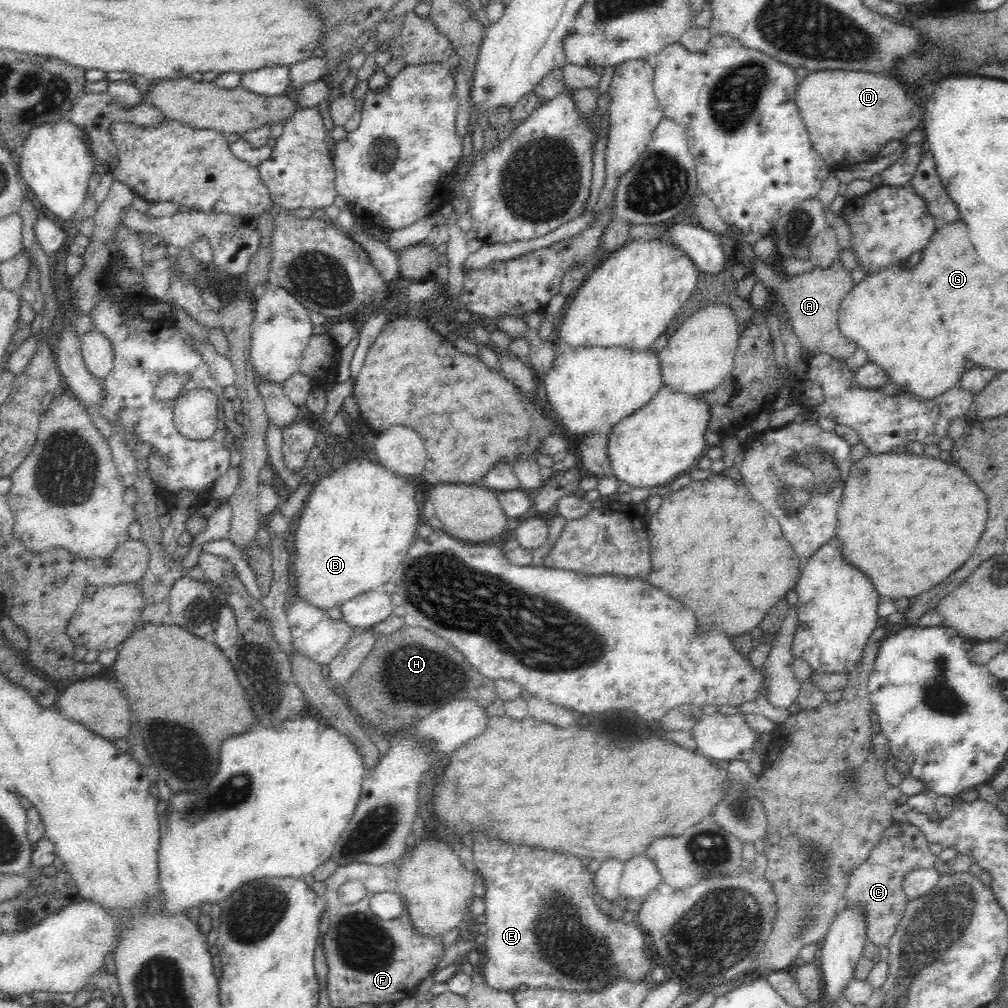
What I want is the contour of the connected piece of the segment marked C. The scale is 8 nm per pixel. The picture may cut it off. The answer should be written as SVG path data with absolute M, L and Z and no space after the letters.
M908 823L890 825L868 858L855 866L848 876L840 910L862 909L868 943L888 948L910 902L902 887L906 874L922 868L934 868L937 859L938 856L930 851L930 843L918 827Z

